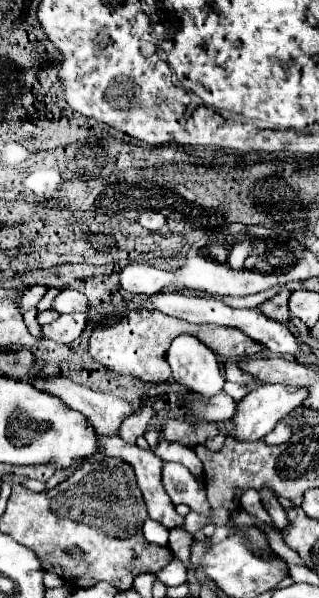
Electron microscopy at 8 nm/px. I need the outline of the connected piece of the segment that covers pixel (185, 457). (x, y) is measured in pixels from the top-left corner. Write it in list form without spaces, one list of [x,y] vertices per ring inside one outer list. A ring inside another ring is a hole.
[[[161,439],[159,445],[155,447],[155,453],[157,453],[157,457],[161,457],[163,461],[175,461],[175,463],[185,465],[195,477],[201,477],[201,475],[203,475],[203,463],[201,463],[199,457],[195,455],[195,451],[189,449],[189,447],[183,447],[183,445],[177,445],[177,443],[173,443],[173,441]]]

